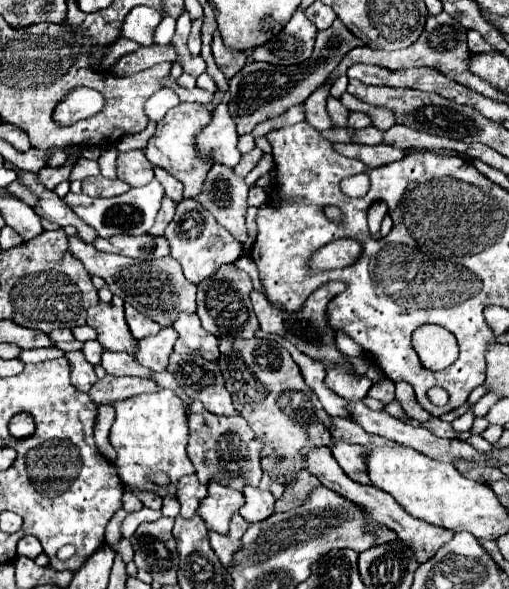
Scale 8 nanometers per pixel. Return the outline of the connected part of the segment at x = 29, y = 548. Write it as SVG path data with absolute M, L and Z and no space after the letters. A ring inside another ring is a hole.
M26 535L26 537L22 537L18 541L18 555L24 555L28 559L36 559L40 553L42 553L42 545L40 545L40 541L36 537Z

